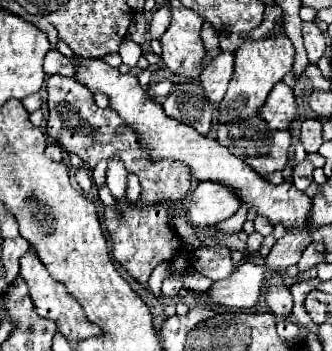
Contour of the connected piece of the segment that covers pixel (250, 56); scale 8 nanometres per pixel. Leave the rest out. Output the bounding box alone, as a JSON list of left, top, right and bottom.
[219,27,295,121]

